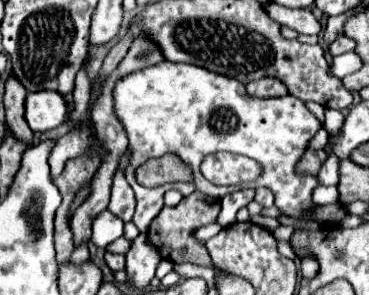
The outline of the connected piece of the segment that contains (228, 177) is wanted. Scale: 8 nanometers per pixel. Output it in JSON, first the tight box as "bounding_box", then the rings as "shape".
{"bounding_box":[202,153,260,185],"shape":[[[212,153],[202,161],[202,175],[214,185],[238,185],[260,177],[260,163],[244,155]]]}

